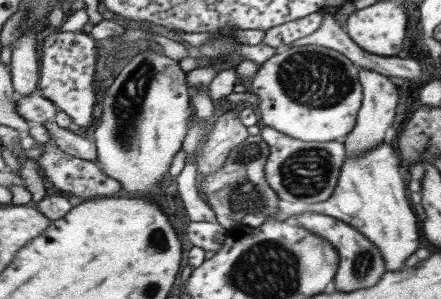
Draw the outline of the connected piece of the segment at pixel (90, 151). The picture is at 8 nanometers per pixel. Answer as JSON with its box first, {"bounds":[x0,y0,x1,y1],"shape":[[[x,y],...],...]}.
{"bounds":[44,120,97,162],"shape":[[[54,120],[46,121],[44,126],[48,133],[55,137],[57,145],[59,145],[63,151],[76,158],[83,158],[85,160],[97,162],[97,143],[95,143],[95,141],[91,142],[91,140],[87,140],[87,138],[80,134],[80,130],[71,131],[63,128]]]}

